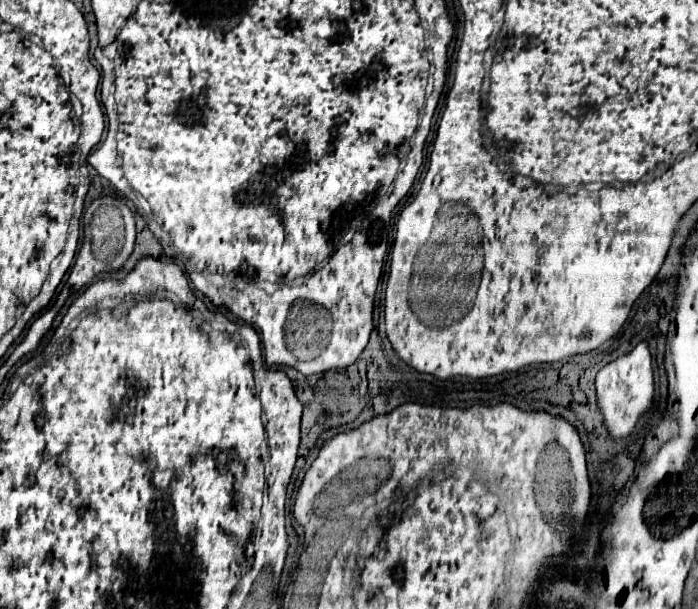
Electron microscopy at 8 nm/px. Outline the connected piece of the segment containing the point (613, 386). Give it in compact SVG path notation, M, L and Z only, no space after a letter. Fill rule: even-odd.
M639 341L633 351L617 357L609 365L605 365L595 379L595 391L597 391L597 407L603 415L603 421L607 425L607 431L611 439L621 441L627 439L639 417L653 407L653 395L655 395L655 379L653 379L653 359L651 351L645 341Z

